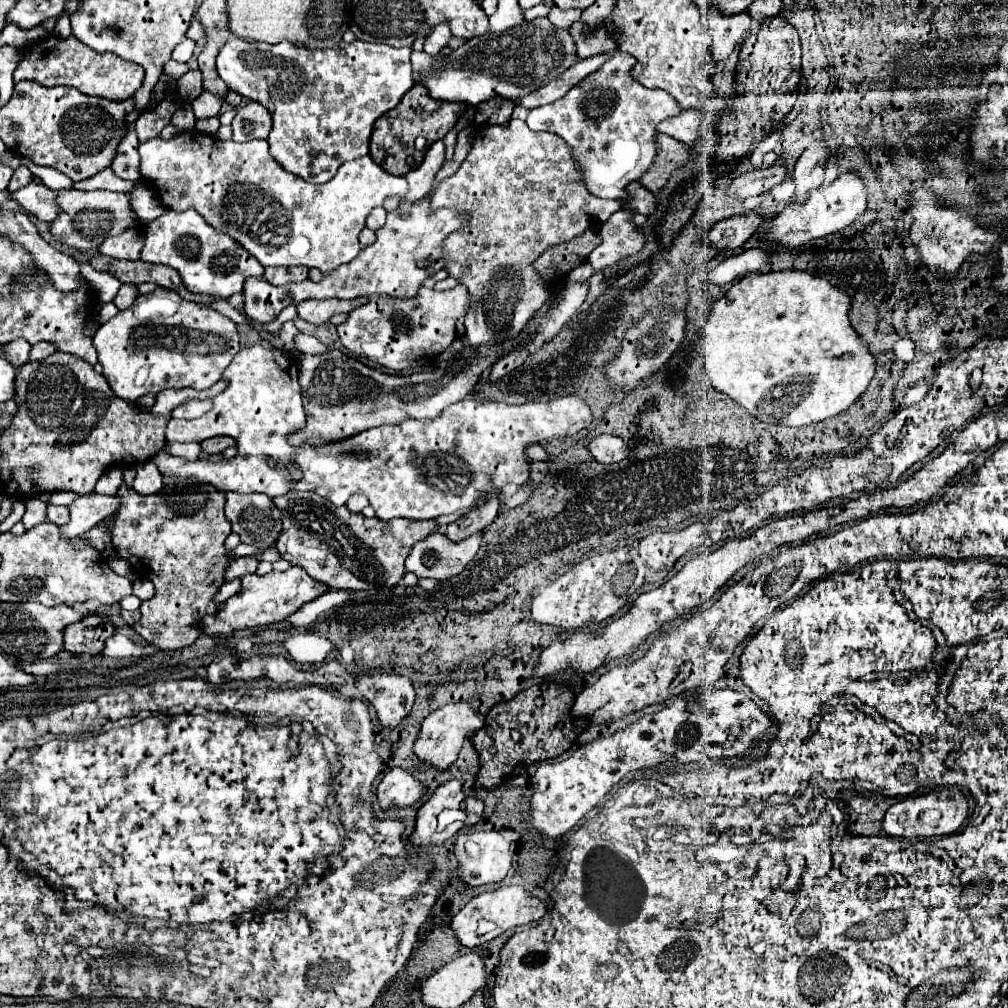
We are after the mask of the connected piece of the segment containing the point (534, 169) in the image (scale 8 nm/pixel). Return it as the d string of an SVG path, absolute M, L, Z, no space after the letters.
M511 119L507 125L479 127L459 171L449 179L443 179L431 195L431 205L435 209L463 209L471 215L471 225L453 233L443 243L447 271L451 277L457 277L471 295L471 309L467 309L465 317L465 335L469 345L503 343L521 333L535 311L539 311L539 307L549 299L547 283L543 281L543 275L531 267L533 261L545 253L547 247L583 235L591 229L593 221L607 221L615 211L623 209L625 203L627 201L621 199L599 199L589 193L587 185L583 185L583 169L575 165L571 147L567 147L561 137L535 133L521 119Z

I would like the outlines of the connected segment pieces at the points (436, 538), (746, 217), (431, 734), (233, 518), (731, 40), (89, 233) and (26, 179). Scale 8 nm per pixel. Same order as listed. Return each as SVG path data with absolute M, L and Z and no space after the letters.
M437 531L411 549L405 567L417 577L447 581L465 569L465 565L475 557L479 543L481 535L473 535L461 543L453 543L445 539L441 531Z
M749 211L741 215L733 215L729 219L719 221L711 231L709 231L709 243L717 249L737 249L745 245L747 239L759 229L763 223L763 215Z
M459 701L459 703L449 703L437 711L433 711L421 725L421 731L419 731L419 737L413 745L413 753L425 761L427 765L439 769L439 771L447 771L453 761L457 759L459 751L461 751L461 745L465 741L467 735L479 731L483 727L483 719L479 719L479 715L475 715L475 711L471 709L469 703L465 701Z
M227 493L225 515L231 521L233 533L241 537L241 543L267 549L279 539L281 513L267 495Z
M705 9L705 17L709 23L709 33L713 37L713 57L715 61L723 61L733 53L739 39L743 41L749 33L751 15L743 11L731 17L723 17L719 9Z
M65 189L57 203L61 205L63 213L51 223L51 233L57 241L65 245L73 245L81 251L101 245L111 235L121 235L123 231L137 227L139 219L131 209L131 197L127 193L111 193L111 191L75 191Z
M19 167L19 169L15 169L15 175L13 175L7 189L9 189L9 193L15 193L15 189L21 189L23 185L29 185L31 181L33 181L31 171L27 167Z

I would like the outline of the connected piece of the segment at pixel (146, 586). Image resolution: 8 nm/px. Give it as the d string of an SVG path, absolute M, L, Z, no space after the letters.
M147 579L135 581L135 583L133 583L133 593L135 593L141 601L147 601L147 599L151 599L151 597L155 595L155 585L153 585L151 581L147 581Z

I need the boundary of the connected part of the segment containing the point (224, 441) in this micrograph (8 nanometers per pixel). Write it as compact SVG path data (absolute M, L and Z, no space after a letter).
M213 437L213 439L205 439L201 443L203 451L207 451L207 453L221 453L227 447L233 447L233 445L235 445L235 441L231 437Z

